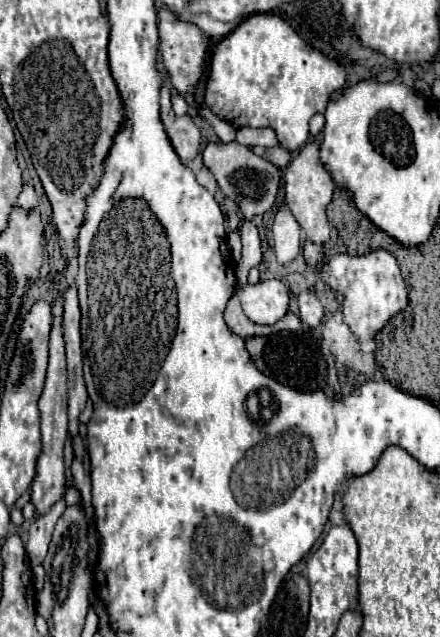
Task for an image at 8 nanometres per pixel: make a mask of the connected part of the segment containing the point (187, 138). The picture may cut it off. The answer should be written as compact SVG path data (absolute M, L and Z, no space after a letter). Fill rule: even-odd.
M163 86L161 90L161 120L167 128L171 144L183 162L193 160L201 146L201 130L195 126L189 114L175 116L171 108L171 92Z

